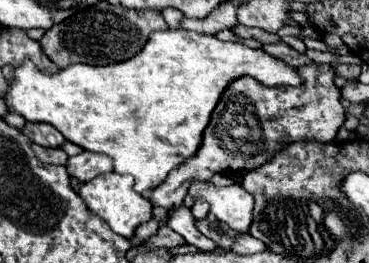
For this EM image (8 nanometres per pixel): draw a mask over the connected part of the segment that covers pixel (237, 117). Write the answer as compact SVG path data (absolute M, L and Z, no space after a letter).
M311 64L297 70L299 74L305 74L303 86L297 88L265 88L253 78L239 78L231 82L211 114L211 122L205 128L199 150L191 158L187 158L183 166L171 170L167 180L151 190L149 200L167 210L179 208L183 198L187 196L187 186L191 186L195 178L209 180L217 172L227 176L241 176L243 172L251 172L269 162L279 150L283 150L291 142L333 142L345 122L341 92L333 84L335 72L329 64Z

